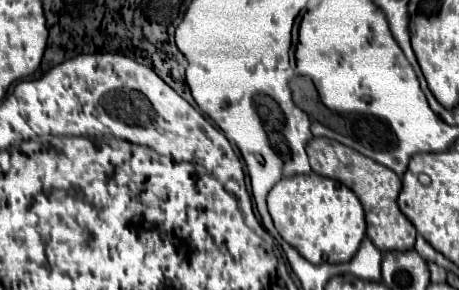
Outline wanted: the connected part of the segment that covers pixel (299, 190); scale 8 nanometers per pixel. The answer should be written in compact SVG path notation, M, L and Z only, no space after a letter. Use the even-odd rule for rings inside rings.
M314 172L308 176L282 178L268 192L268 212L278 234L312 264L348 262L366 234L360 200L340 182Z

